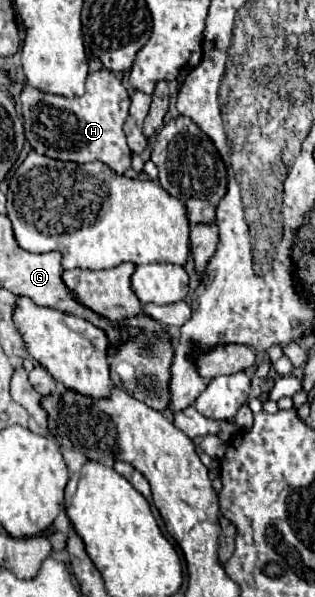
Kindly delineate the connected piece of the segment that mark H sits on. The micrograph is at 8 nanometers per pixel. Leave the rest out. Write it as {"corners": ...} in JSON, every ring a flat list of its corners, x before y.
{"corners":[[107,69,89,73,87,91,81,97,67,99,25,85,21,91,25,137,33,151,59,161,103,161,115,173,125,173,131,165,131,149,125,141,123,123,129,115,129,95,123,83]]}

